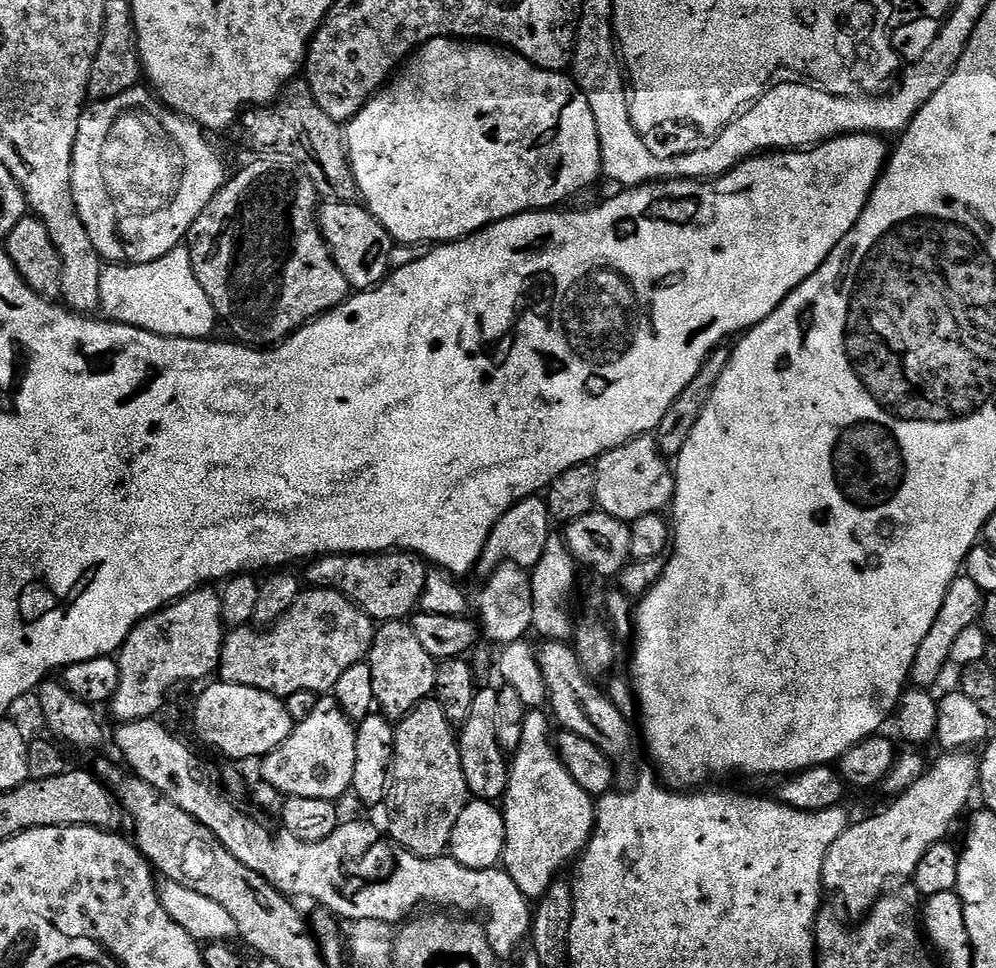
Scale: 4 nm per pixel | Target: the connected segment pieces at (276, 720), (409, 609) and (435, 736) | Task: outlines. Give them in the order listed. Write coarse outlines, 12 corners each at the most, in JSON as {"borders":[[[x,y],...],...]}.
{"borders":[[[209,683],[192,728],[228,762],[259,761],[290,738],[281,697]],[[415,552],[307,561],[303,579],[374,622],[407,621],[430,571]],[[434,698],[395,725],[386,832],[445,855],[470,793]]]}

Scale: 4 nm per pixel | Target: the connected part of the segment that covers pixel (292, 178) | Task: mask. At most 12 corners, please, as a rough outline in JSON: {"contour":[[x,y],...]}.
{"contour":[[256,158],[188,231],[223,327],[267,348],[350,289],[307,171]]}

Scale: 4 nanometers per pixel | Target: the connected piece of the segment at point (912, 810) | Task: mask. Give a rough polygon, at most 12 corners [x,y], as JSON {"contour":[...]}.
{"contour":[[944,752],[885,812],[826,850],[822,888],[863,918],[917,875],[977,795],[980,761]]}

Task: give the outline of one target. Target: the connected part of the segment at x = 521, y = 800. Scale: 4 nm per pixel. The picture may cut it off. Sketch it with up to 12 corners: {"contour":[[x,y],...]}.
{"contour":[[524,717],[504,791],[504,871],[529,898],[583,853],[597,801]]}

